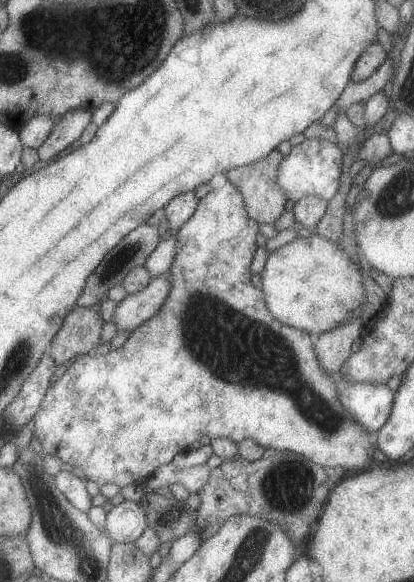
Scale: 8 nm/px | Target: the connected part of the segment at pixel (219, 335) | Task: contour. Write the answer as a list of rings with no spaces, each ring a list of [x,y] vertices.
[[[227,180],[222,188],[211,190],[199,200],[193,216],[177,232],[177,254],[169,270],[173,284],[167,300],[160,309],[141,326],[134,328],[126,342],[117,350],[109,351],[102,356],[89,354],[78,357],[68,365],[67,371],[61,378],[53,381],[45,393],[43,402],[34,416],[34,436],[40,440],[44,455],[55,455],[73,467],[82,468],[90,484],[100,486],[105,483],[115,483],[120,487],[129,486],[129,484],[143,486],[155,470],[161,465],[173,462],[176,454],[189,450],[190,445],[199,441],[203,435],[209,436],[211,440],[225,437],[237,444],[242,440],[251,439],[266,449],[295,452],[319,464],[323,469],[335,469],[339,466],[348,474],[362,472],[365,466],[373,462],[372,454],[377,449],[375,434],[369,430],[363,430],[363,426],[359,426],[355,418],[351,418],[349,410],[343,408],[336,384],[338,377],[327,374],[323,370],[323,364],[319,362],[315,352],[314,337],[303,330],[281,324],[269,312],[263,289],[251,283],[251,278],[254,276],[251,273],[251,262],[259,248],[257,234],[259,234],[259,224],[249,216],[243,195],[233,182]]]

